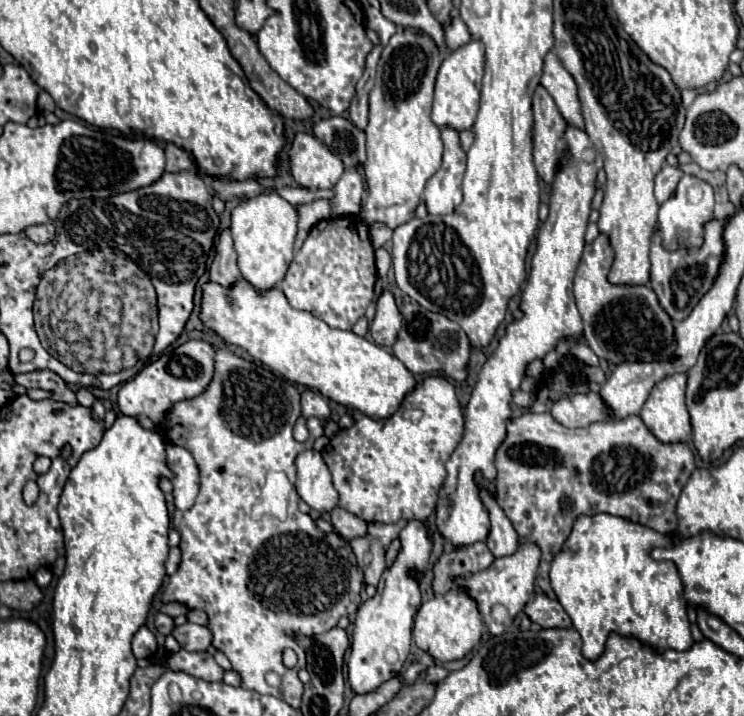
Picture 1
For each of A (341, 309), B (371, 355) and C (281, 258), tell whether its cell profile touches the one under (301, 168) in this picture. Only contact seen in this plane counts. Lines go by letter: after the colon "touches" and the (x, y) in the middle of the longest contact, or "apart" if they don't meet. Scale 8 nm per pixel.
A: apart
B: apart
C: apart

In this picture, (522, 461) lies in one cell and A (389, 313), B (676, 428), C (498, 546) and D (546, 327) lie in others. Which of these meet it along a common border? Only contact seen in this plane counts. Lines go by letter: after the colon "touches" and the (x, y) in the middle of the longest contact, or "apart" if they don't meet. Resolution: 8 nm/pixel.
A: apart
B: touches (655, 436)
C: touches (507, 518)
D: touches (495, 454)

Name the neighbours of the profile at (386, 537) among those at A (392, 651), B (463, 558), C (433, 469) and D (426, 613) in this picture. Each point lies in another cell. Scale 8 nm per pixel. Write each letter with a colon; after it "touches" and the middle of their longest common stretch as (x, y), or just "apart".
A: touches (380, 577)
B: apart
C: touches (387, 523)
D: apart

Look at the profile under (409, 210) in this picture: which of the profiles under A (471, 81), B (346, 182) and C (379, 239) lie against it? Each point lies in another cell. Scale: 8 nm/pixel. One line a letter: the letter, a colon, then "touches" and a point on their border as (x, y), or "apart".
A: touches (433, 96)
B: touches (360, 204)
C: touches (382, 224)

